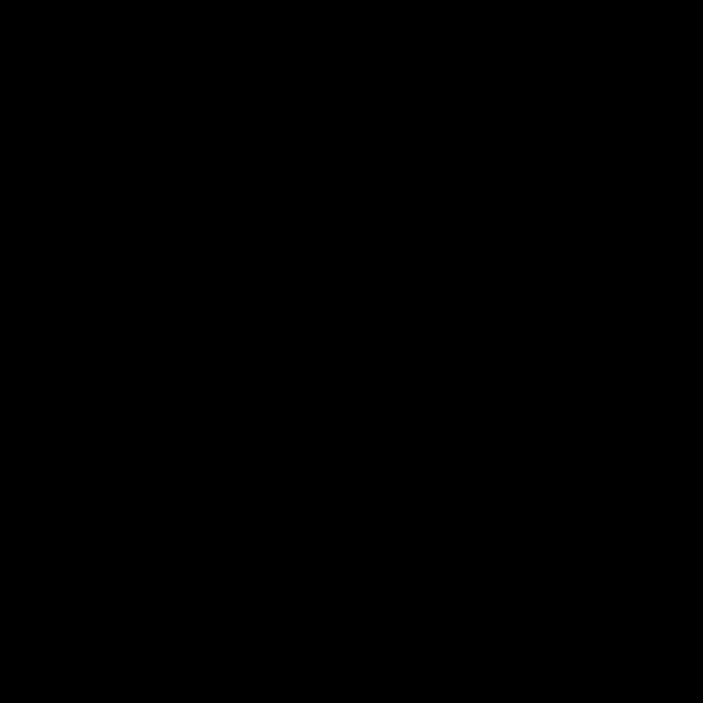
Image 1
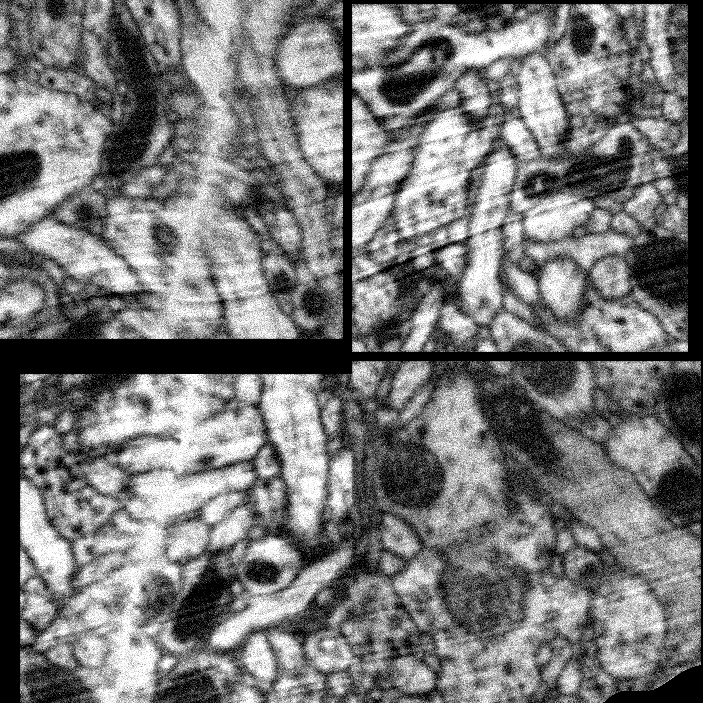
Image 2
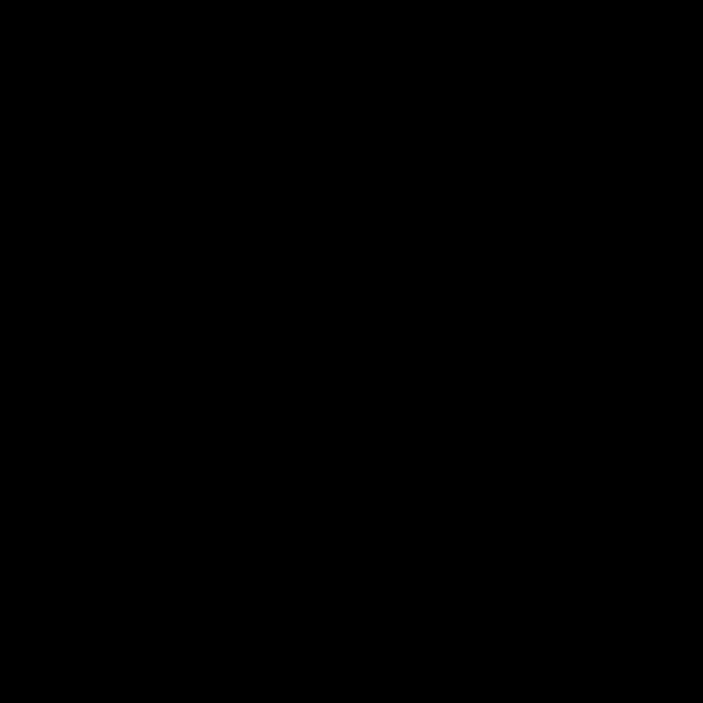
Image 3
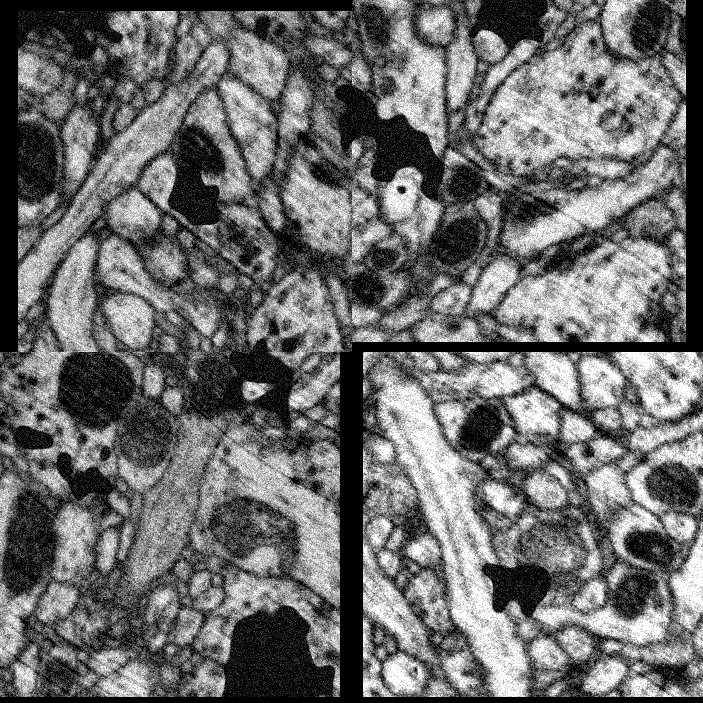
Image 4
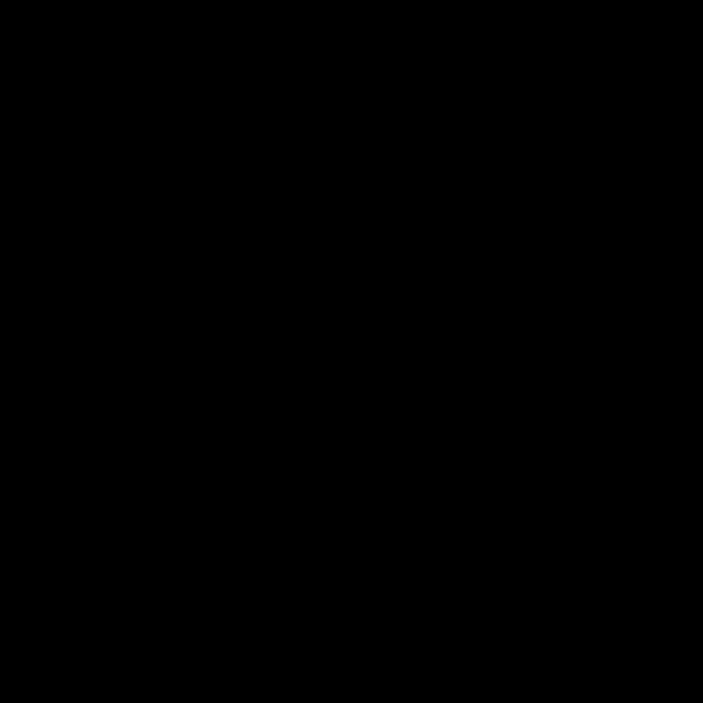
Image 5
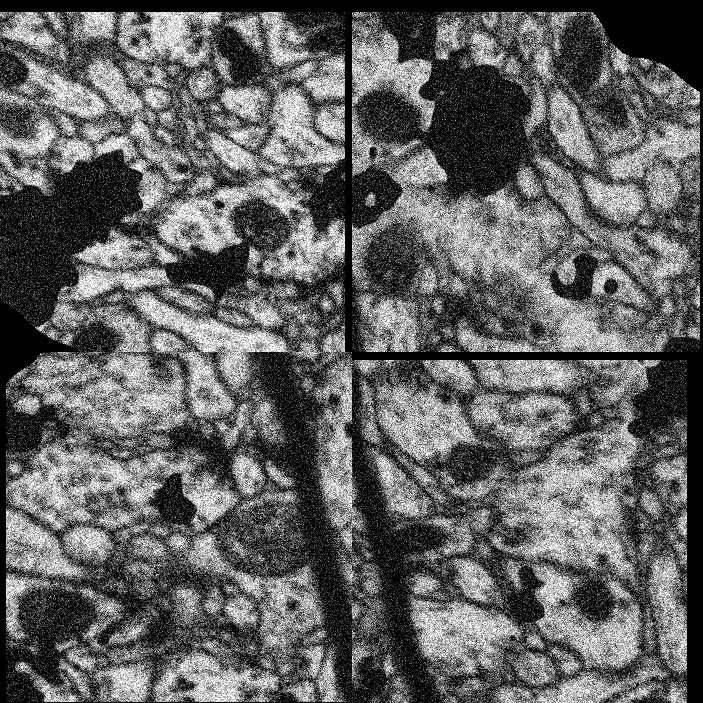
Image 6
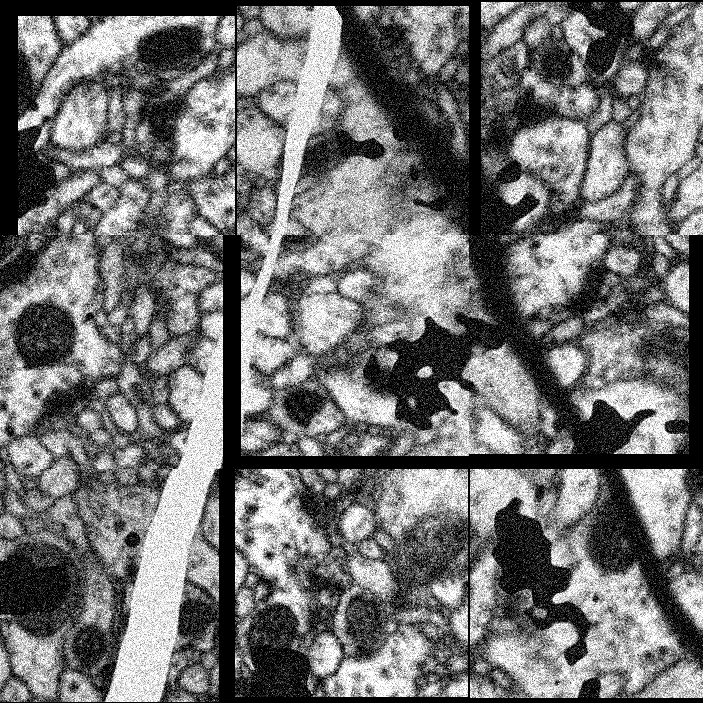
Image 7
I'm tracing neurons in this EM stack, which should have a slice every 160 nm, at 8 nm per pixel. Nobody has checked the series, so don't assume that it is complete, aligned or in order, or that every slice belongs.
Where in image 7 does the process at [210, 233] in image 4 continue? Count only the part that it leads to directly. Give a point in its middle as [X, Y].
[605, 171]

